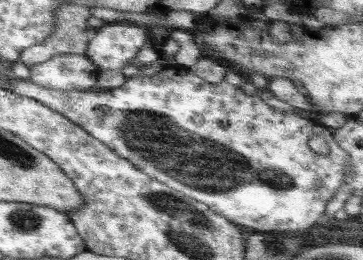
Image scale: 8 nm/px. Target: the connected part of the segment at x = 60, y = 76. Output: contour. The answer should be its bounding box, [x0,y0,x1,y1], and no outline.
[29,54,99,91]

